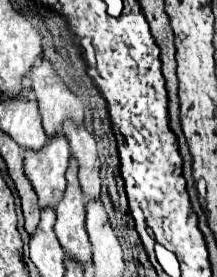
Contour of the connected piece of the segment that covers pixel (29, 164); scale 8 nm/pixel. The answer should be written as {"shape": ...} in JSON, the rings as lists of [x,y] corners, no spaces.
{"shape":[[[58,131],[40,151],[24,151],[26,177],[34,185],[40,207],[56,207],[66,189],[66,167],[70,159],[70,145],[62,131]]]}

